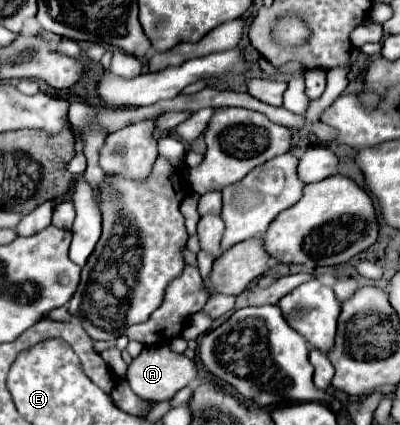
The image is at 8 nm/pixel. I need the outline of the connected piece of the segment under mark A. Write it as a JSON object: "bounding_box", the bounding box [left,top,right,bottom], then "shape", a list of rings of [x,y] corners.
{"bounding_box":[126,344,196,402],"shape":[[[168,344],[162,346],[146,346],[136,358],[132,358],[128,370],[126,370],[126,382],[132,388],[136,396],[142,400],[152,400],[152,402],[162,402],[170,400],[180,388],[188,386],[190,382],[196,380],[196,366],[190,358],[184,354],[176,354],[168,348]]]}

